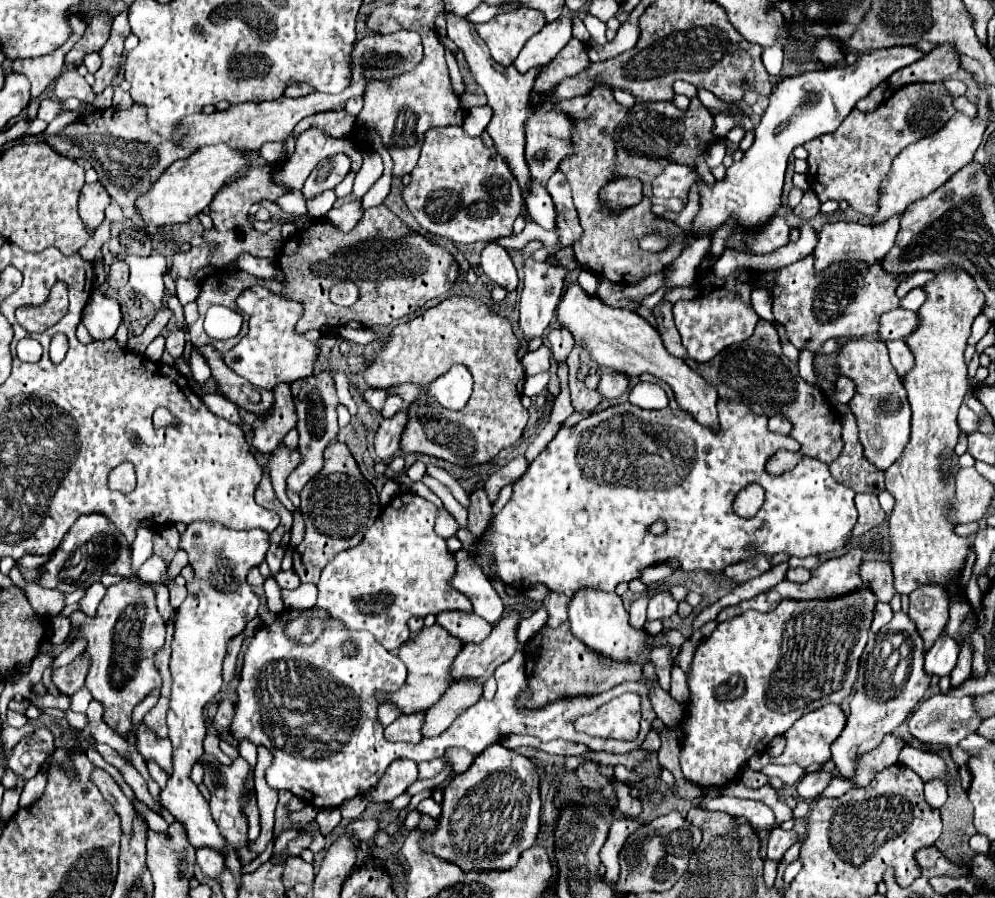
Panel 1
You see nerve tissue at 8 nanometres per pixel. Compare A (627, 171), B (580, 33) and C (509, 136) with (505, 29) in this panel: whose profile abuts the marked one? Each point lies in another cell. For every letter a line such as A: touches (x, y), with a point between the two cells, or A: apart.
A: apart
B: apart
C: touches (488, 48)

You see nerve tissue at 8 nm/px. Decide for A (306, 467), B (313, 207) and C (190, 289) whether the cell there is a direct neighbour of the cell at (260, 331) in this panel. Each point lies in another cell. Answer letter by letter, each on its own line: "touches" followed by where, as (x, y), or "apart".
A: touches (303, 378)
B: apart
C: apart

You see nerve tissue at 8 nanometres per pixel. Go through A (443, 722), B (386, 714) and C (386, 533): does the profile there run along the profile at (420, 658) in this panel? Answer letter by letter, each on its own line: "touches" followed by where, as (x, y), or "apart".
A: touches (439, 697)
B: touches (391, 706)
C: touches (404, 643)

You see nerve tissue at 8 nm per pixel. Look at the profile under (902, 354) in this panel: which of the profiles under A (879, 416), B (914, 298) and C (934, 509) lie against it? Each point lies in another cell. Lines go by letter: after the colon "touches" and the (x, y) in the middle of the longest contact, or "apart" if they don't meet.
A: touches (891, 363)
B: apart
C: touches (911, 358)

